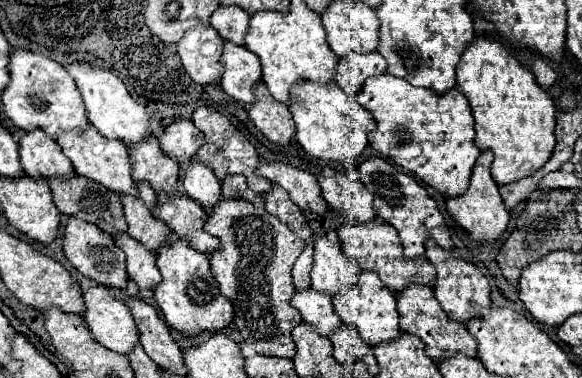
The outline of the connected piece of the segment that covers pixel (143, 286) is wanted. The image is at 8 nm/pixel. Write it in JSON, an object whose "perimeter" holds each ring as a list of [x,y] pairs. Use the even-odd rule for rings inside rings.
{"perimeter":[[[119,232],[119,236],[113,234],[113,240],[125,252],[127,274],[131,280],[137,282],[139,290],[151,290],[155,284],[159,284],[161,274],[155,266],[155,254],[151,250],[131,238],[127,232]]]}

